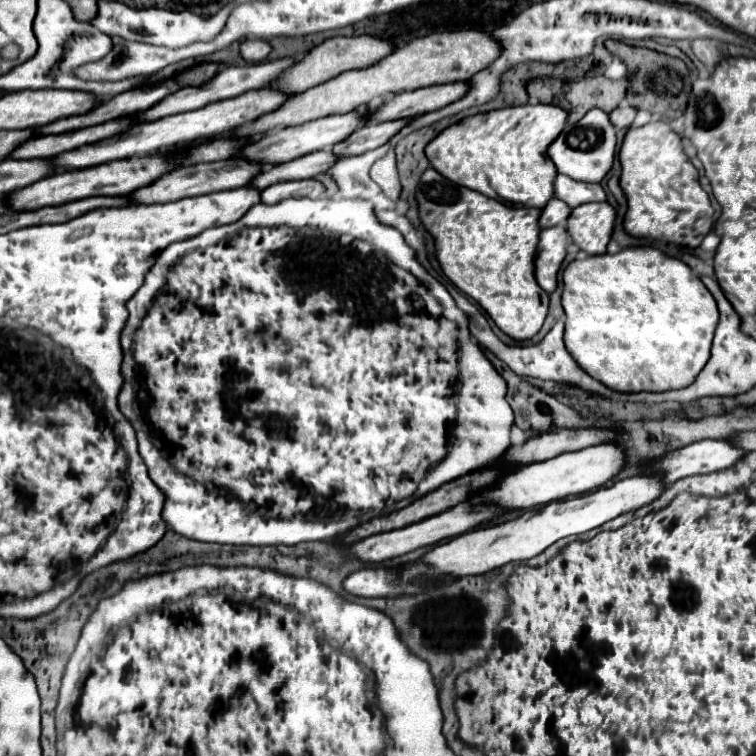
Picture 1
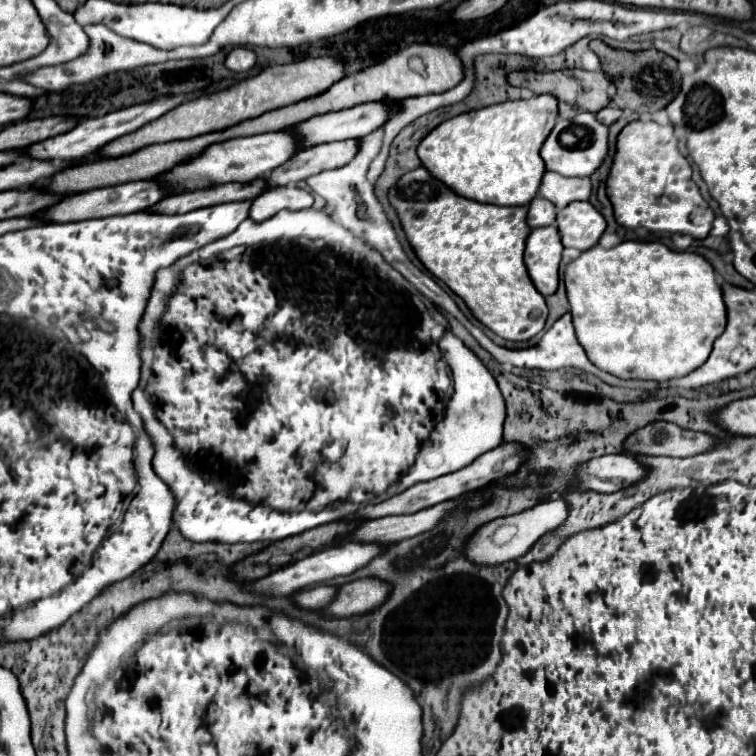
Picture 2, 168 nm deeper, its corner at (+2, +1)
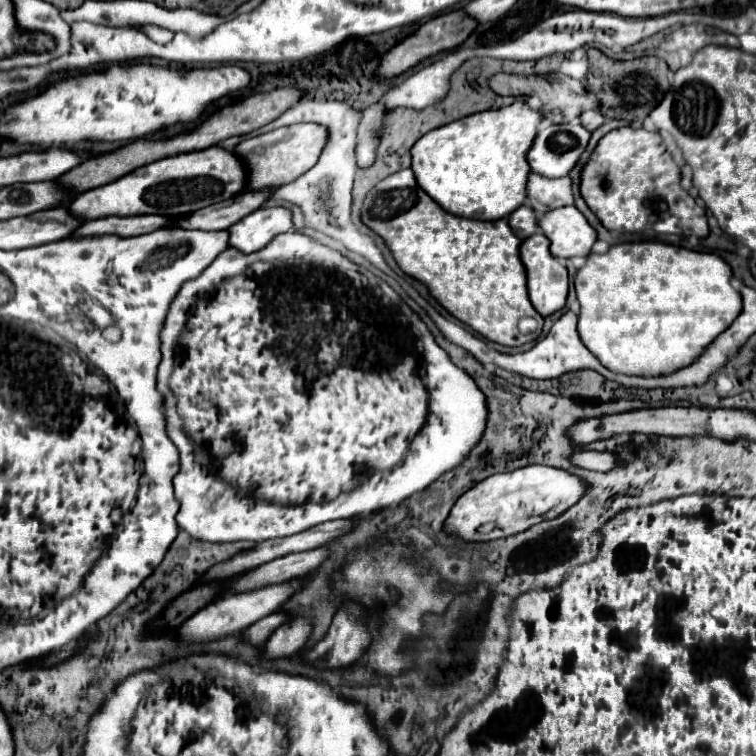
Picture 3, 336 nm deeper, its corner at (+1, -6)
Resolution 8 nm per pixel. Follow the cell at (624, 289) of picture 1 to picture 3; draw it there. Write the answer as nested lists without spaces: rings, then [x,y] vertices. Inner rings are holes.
[[[635,241],[635,243],[619,243],[609,247],[607,253],[599,255],[599,253],[591,253],[587,257],[587,263],[577,271],[575,275],[575,291],[577,291],[577,299],[581,303],[581,311],[579,311],[579,337],[585,343],[585,347],[597,355],[597,359],[609,367],[611,371],[617,373],[627,373],[627,375],[665,375],[671,371],[677,371],[681,367],[691,365],[701,351],[721,333],[725,331],[741,313],[741,293],[737,289],[731,287],[731,267],[729,263],[725,263],[725,259],[721,259],[719,255],[711,251],[693,251],[693,249],[685,249],[685,247],[675,247],[675,245],[667,245],[667,243],[659,243],[659,241]]]

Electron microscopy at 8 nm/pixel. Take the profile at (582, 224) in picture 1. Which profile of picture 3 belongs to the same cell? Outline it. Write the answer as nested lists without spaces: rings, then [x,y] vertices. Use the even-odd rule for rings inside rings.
[[[559,207],[537,217],[539,229],[551,241],[549,251],[559,257],[587,257],[593,243],[597,241],[595,229],[587,219],[573,207]]]

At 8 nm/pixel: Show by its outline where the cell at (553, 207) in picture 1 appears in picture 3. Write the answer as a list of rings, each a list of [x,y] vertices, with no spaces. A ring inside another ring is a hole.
[[[521,205],[517,207],[511,215],[509,215],[509,227],[513,229],[513,233],[523,241],[527,237],[531,237],[533,233],[539,231],[539,225],[537,225],[537,215],[531,211],[529,205]]]

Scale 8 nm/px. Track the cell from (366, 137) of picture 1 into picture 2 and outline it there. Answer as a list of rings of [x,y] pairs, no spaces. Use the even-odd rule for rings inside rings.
[[[360,138],[304,148],[300,152],[296,152],[296,156],[292,156],[292,160],[288,160],[288,164],[282,164],[280,168],[272,170],[266,176],[268,186],[270,188],[286,186],[286,184],[304,180],[312,174],[318,174],[322,170],[340,168],[340,166],[348,164],[356,156],[358,150],[360,150]]]

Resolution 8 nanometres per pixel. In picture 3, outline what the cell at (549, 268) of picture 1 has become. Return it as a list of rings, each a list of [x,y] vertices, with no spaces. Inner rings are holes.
[[[535,233],[527,237],[521,247],[519,247],[519,257],[527,273],[527,287],[529,287],[529,299],[533,307],[543,315],[551,315],[553,311],[563,309],[569,293],[569,279],[567,279],[567,269],[549,253],[549,239],[545,239],[543,233]]]

